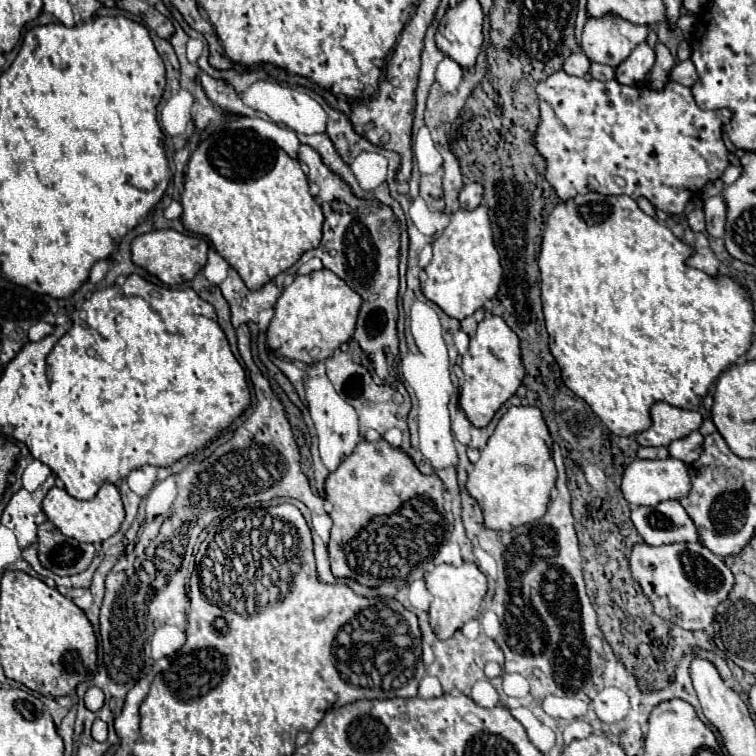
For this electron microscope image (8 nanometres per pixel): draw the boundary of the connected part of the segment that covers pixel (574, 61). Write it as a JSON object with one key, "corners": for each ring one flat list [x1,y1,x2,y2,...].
{"corners":[[577,52,577,54,571,54,565,64,563,64,563,70,567,74,573,74,573,76,585,76,585,72,589,70,589,58,583,54,583,52]]}

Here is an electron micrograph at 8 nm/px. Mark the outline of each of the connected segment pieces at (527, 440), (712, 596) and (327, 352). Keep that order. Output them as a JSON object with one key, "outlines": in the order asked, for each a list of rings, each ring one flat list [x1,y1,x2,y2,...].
{"outlines":[[[511,406,505,412,467,478,467,492,483,510,483,526,505,532,535,522,545,514,557,480,551,444,553,440,539,408]],[[639,542,631,550,629,564,633,578,653,604,655,614,683,630,705,630,713,622,717,604,723,602,733,588,731,570,699,542,673,542,667,546]],[[323,268,307,276,295,276,275,304,275,316,267,328,267,344,279,358,307,364,324,361,353,336,359,306,359,294,331,270]]]}

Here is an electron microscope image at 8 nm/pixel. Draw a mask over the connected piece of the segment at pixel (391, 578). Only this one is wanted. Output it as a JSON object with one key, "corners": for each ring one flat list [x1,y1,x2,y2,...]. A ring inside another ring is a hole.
{"corners":[[361,440,325,480,333,520,327,550,335,578,353,578,363,586,395,582,397,588,421,580,447,528,443,492,439,476,423,476,403,450,391,448,385,440]]}

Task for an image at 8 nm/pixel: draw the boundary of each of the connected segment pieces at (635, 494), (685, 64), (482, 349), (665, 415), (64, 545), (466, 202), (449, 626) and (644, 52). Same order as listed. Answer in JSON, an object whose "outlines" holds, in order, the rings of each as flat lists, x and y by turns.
{"outlines":[[[675,458,667,460,635,460,627,466,621,480,621,492,633,506,657,506,663,500,679,500,691,490,687,466]],[[683,60,683,62,677,62,671,70,671,80,673,82,679,82,683,86,693,86,693,82,697,80,697,72,695,72,695,66,691,60]],[[489,316,479,322,479,328,471,338,469,350,461,358,461,370,465,374,465,382,459,392,459,408,465,412,467,420,473,426,485,428,495,416,495,412,501,408,501,404,505,404,517,392,525,376,519,340,501,316]],[[655,402,651,406,651,426,639,432,635,440,639,446,669,446,669,442,699,430,701,420,697,410,681,410,667,402]],[[43,522,37,530,39,562,57,576,73,576,89,568,95,558,95,546,63,536,55,524]],[[477,182,465,184,461,194,459,194,459,202,463,210,475,210,477,206,481,206,481,196,483,196,483,186]],[[463,562,461,566,451,566,451,564,441,564,435,566,427,576,425,576,427,590,431,592,433,600,429,606,429,622,437,638,451,638,455,630,459,630,465,622,473,620,479,616,481,602,487,594,487,578,485,574,471,562]],[[643,42,631,52,631,56,627,60,623,60,615,68,615,80,625,86,639,86,639,84,643,84,653,62,655,62,653,48,647,46,647,42]]]}

